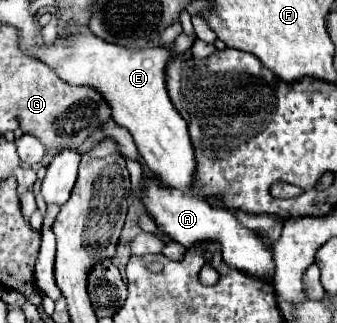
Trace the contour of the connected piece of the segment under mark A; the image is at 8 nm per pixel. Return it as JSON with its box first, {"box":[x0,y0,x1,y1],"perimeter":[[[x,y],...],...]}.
{"box":[143,181,275,281],"perimeter":[[[151,181],[145,185],[143,203],[145,203],[147,211],[151,213],[151,217],[155,219],[155,223],[159,227],[163,227],[163,231],[167,235],[171,235],[177,243],[181,243],[183,247],[189,249],[197,243],[219,243],[223,261],[227,265],[247,273],[249,277],[273,281],[275,263],[273,263],[271,253],[261,245],[261,241],[255,237],[255,233],[251,229],[243,227],[235,219],[235,215],[229,209],[225,209],[225,207],[213,209],[211,205],[207,205],[205,201],[199,201],[197,197],[191,197],[191,195],[181,193],[177,189],[163,187],[157,181]]]}

